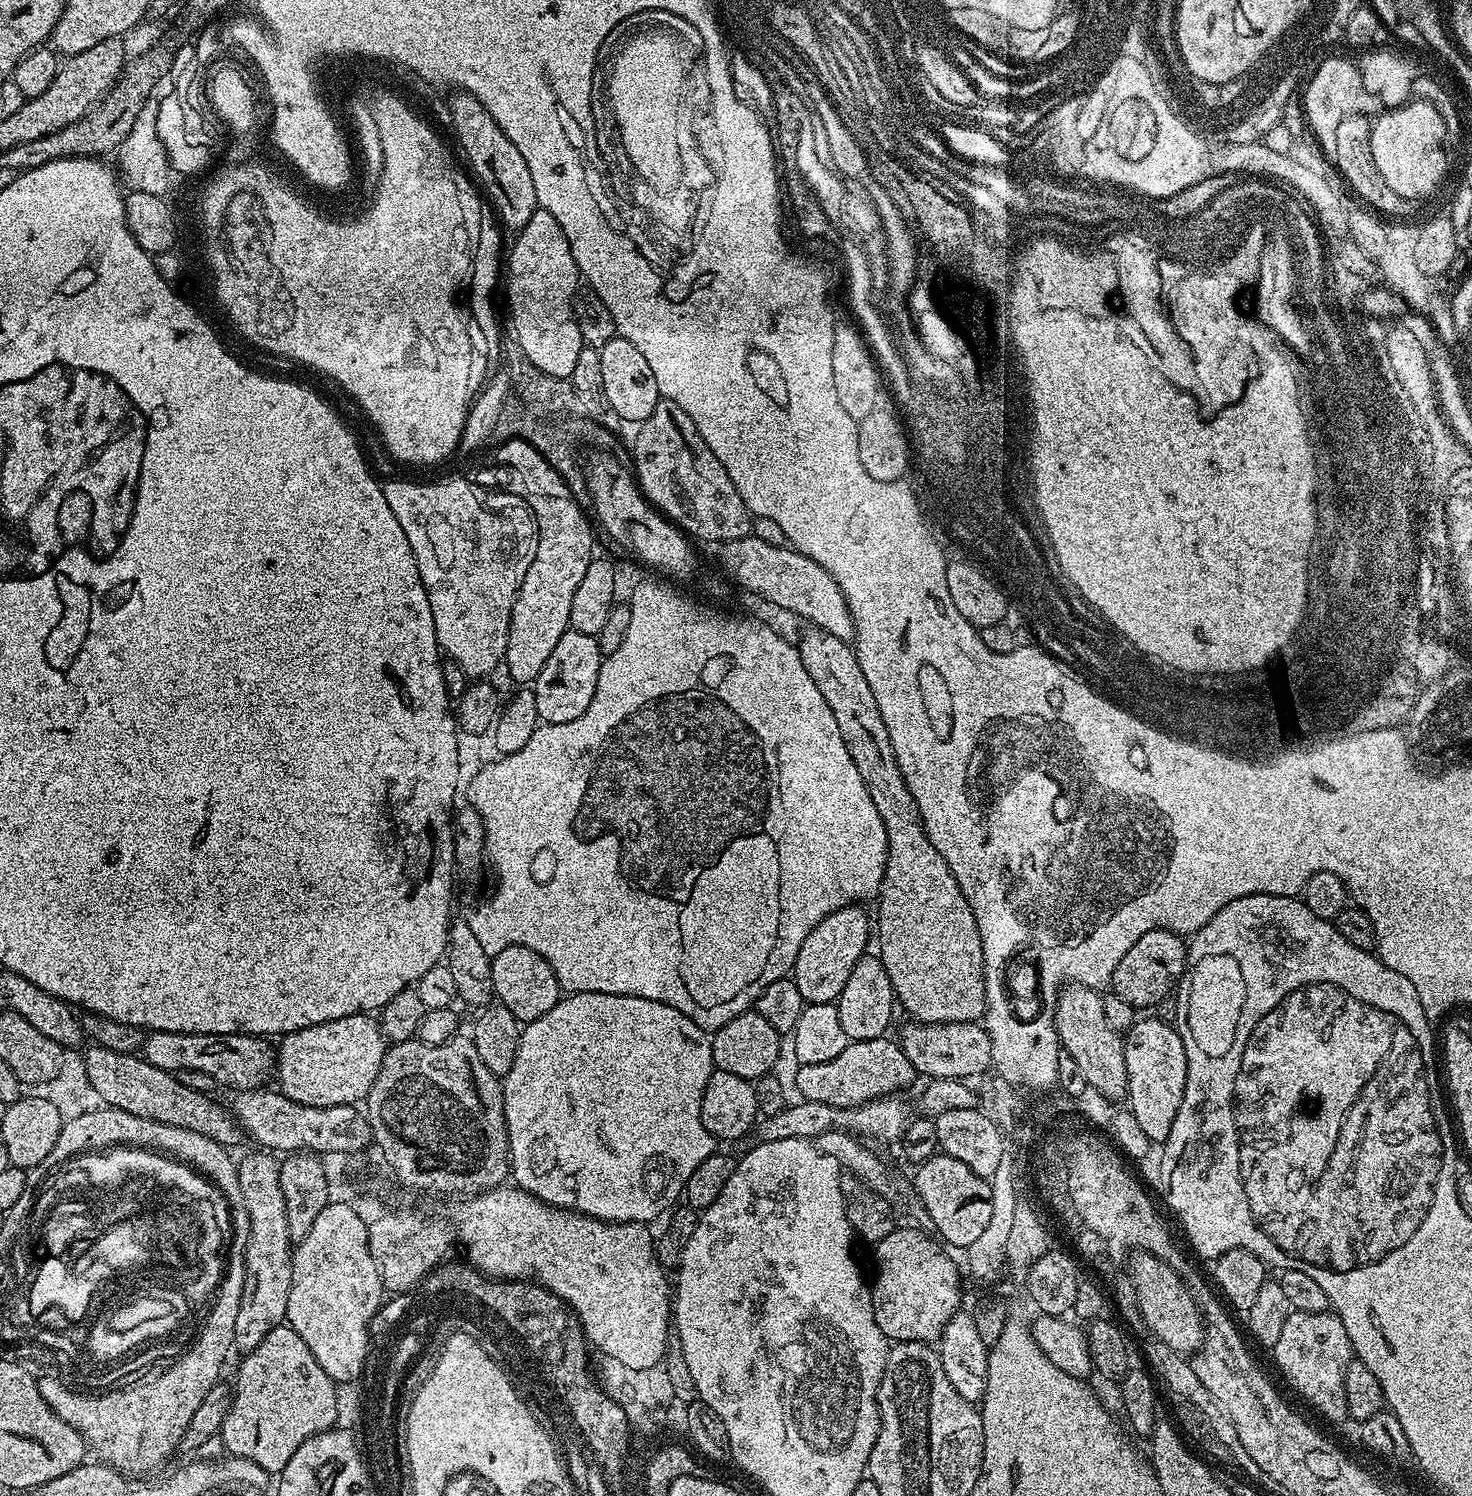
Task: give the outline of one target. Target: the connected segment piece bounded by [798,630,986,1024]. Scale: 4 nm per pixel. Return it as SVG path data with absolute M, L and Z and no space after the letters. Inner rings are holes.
M808 631L812 632L806 633L798 643L800 661L802 666L806 666L806 674L814 678L814 686L818 686L822 698L826 698L826 706L830 706L830 714L834 714L834 722L838 722L838 734L842 734L842 742L846 742L846 750L850 750L850 758L854 758L858 774L862 774L862 782L874 802L874 810L878 810L878 818L882 818L882 826L886 826L888 857L875 901L874 932L880 935L878 955L886 966L886 974L890 974L899 1007L904 1007L913 1021L922 1024L970 1024L979 1021L986 1012L986 990L984 947L974 910L970 910L966 894L960 892L950 866L946 866L942 854L934 850L934 842L930 842L924 823L920 821L920 811L902 778L902 770L898 770L894 746L890 746L890 734L886 730L886 722L882 722L882 710L878 710L874 690L870 690L870 682L866 682L866 674L862 674L855 647L847 640L834 638L834 634L829 632Z

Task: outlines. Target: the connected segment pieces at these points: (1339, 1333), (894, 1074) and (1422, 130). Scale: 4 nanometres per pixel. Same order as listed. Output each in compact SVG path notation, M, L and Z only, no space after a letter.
M1329 1310L1326 1312L1289 1311L1286 1326L1282 1326L1282 1334L1278 1342L1270 1350L1270 1356L1276 1359L1276 1368L1288 1379L1288 1384L1313 1408L1321 1412L1328 1420L1349 1419L1346 1406L1346 1366L1354 1359L1352 1343L1346 1334L1346 1326L1342 1326L1339 1316Z
M888 1039L853 1040L842 1054L838 1054L838 1058L830 1058L830 1062L801 1064L794 1075L800 1096L828 1106L858 1107L871 1100L903 1093L903 1088L910 1087L912 1079L917 1079L918 1074L914 1066L910 1066L910 1058L906 1058L899 1043Z
M1415 99L1400 107L1389 107L1370 127L1370 146L1376 172L1386 178L1386 186L1402 198L1419 201L1419 194L1428 192L1440 176L1443 160L1437 151L1440 117L1424 100Z

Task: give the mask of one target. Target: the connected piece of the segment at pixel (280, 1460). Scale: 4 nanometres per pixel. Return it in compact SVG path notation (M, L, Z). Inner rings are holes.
M282 1323L266 1334L262 1342L252 1352L243 1357L240 1369L236 1372L236 1388L231 1393L232 1405L226 1414L226 1422L220 1427L220 1437L228 1456L246 1458L258 1466L269 1470L279 1470L290 1462L294 1450L302 1446L310 1437L315 1436L318 1428L324 1428L332 1420L333 1411L337 1407L334 1402L334 1385L329 1383L330 1374L318 1366L318 1358L310 1354L310 1346L298 1338L298 1334L287 1323Z

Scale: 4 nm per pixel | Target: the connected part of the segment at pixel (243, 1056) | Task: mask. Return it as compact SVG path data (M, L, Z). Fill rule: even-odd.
M149 1031L144 1038L142 1055L150 1066L177 1074L182 1070L202 1071L210 1074L221 1089L250 1090L263 1088L273 1079L276 1071L276 1052L263 1036L246 1036L235 1032L229 1036L207 1036L206 1034L186 1034L185 1032Z

